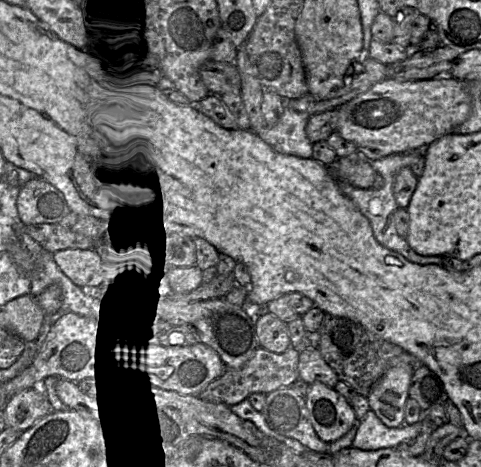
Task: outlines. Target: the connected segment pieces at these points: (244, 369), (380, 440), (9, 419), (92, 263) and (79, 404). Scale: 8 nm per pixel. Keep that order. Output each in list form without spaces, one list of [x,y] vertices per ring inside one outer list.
[[[291,345],[285,352],[275,353],[259,346],[241,368],[225,368],[225,371],[197,396],[204,401],[223,403],[230,407],[247,399],[252,393],[268,394],[279,388],[290,387],[299,378],[298,363],[301,350]]]
[[[370,409],[359,421],[352,447],[361,450],[395,448],[400,443],[418,436],[421,430],[421,421],[411,425],[403,424],[400,427],[389,428]]]
[[[41,386],[24,389],[13,395],[5,405],[6,425],[23,432],[52,411]]]
[[[65,249],[52,256],[59,269],[80,288],[98,290],[105,285],[105,272],[94,250]]]
[[[59,378],[56,393],[60,400],[70,409],[98,421],[101,417],[101,406],[96,396],[80,390],[77,383]]]

